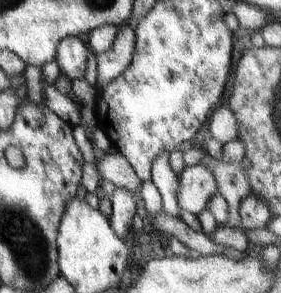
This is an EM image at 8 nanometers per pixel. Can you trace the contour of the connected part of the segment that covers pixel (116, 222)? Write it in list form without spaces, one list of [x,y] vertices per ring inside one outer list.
[[[116,187],[109,198],[112,205],[112,216],[108,219],[111,229],[121,241],[132,242],[135,235],[133,218],[137,211],[134,193],[127,188]]]

